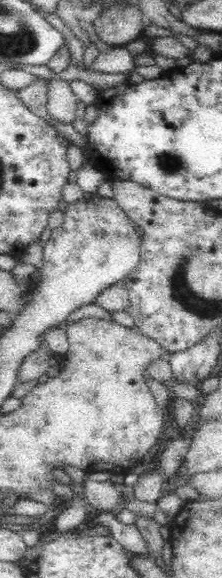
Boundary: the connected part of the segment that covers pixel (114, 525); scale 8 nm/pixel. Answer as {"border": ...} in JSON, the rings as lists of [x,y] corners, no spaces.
{"border":[[[100,512],[92,516],[94,523],[100,523],[110,529],[110,535],[127,552],[133,553],[133,556],[149,557],[150,550],[144,540],[144,536],[136,527],[135,523],[122,523],[118,521],[110,512]]]}

